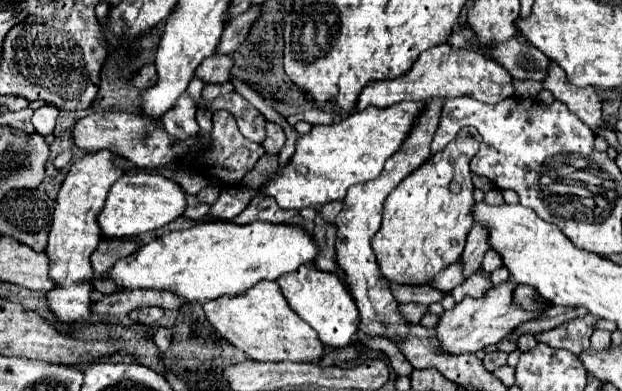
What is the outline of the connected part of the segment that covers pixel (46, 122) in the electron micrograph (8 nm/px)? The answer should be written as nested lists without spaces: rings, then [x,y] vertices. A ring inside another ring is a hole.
[[[44,105],[40,109],[34,111],[32,115],[32,125],[34,129],[40,133],[40,135],[50,135],[54,131],[54,125],[56,125],[56,117],[58,117],[58,109],[52,107],[52,105]]]

